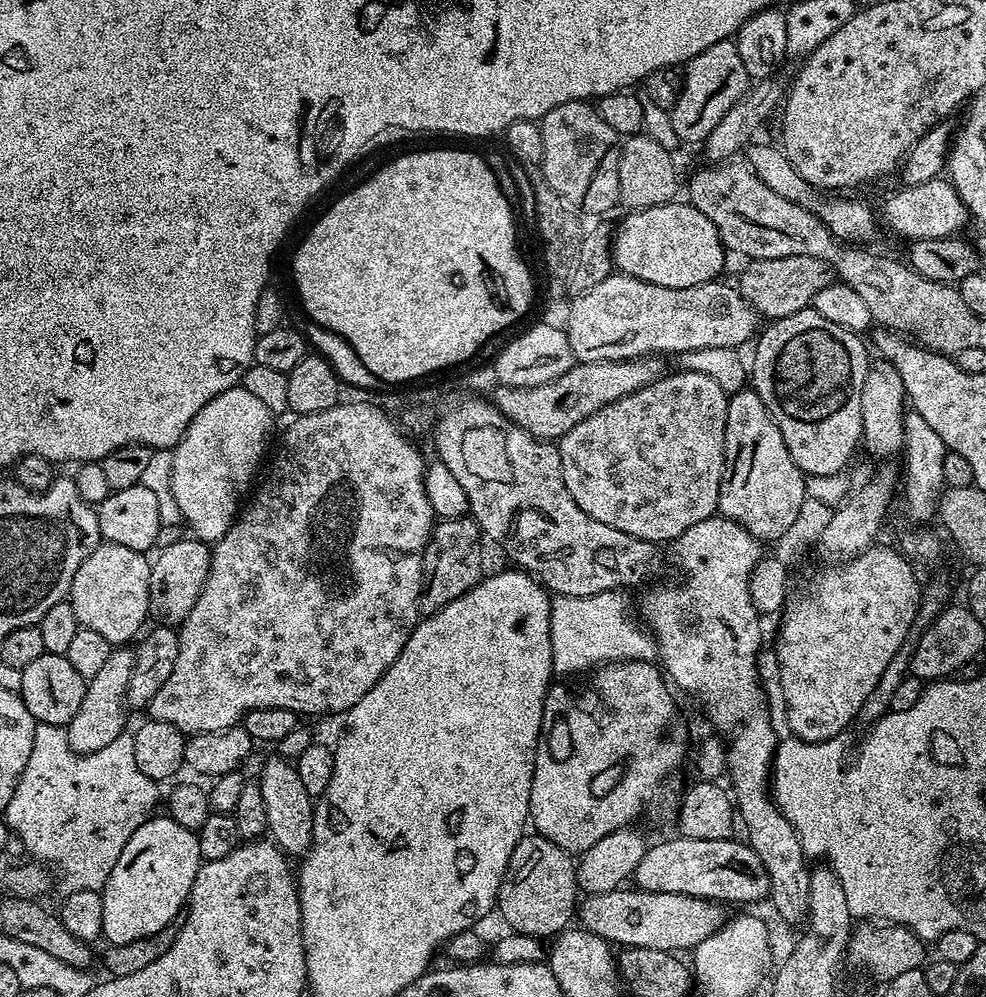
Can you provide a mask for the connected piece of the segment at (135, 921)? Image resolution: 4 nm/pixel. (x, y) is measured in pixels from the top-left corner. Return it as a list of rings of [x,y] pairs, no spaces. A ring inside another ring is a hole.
[[[167,814],[149,815],[147,820],[130,834],[130,842],[122,846],[122,854],[118,854],[118,862],[114,862],[114,870],[110,870],[110,878],[106,878],[106,886],[102,893],[102,936],[109,945],[138,942],[138,938],[150,938],[158,934],[176,916],[185,911],[189,896],[192,895],[194,878],[202,863],[200,854],[200,837],[186,826],[178,826]]]

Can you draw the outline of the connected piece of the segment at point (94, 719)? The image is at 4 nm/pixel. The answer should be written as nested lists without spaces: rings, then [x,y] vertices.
[[[128,646],[113,647],[110,658],[102,665],[102,670],[87,681],[88,689],[82,698],[82,706],[78,706],[78,714],[66,725],[68,747],[80,755],[94,754],[94,750],[102,750],[102,746],[110,746],[114,738],[126,731],[124,724],[124,708],[126,709],[126,693],[128,679],[132,673],[134,652]]]

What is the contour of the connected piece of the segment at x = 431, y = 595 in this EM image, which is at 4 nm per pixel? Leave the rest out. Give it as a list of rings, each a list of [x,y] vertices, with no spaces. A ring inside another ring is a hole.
[[[465,514],[453,520],[440,520],[432,529],[432,539],[424,547],[424,589],[420,591],[421,617],[433,616],[442,606],[454,602],[485,575],[484,552],[480,549],[480,525]]]

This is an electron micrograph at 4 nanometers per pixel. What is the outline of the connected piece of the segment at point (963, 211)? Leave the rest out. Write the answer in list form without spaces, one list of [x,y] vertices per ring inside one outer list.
[[[937,178],[930,182],[922,182],[921,184],[909,184],[899,189],[884,204],[884,216],[882,212],[882,220],[889,224],[894,231],[900,236],[905,236],[905,241],[913,240],[937,240],[938,238],[946,238],[947,236],[955,236],[961,230],[960,227],[964,223],[969,223],[968,207],[962,202],[960,195],[957,194],[956,188],[944,178]]]

